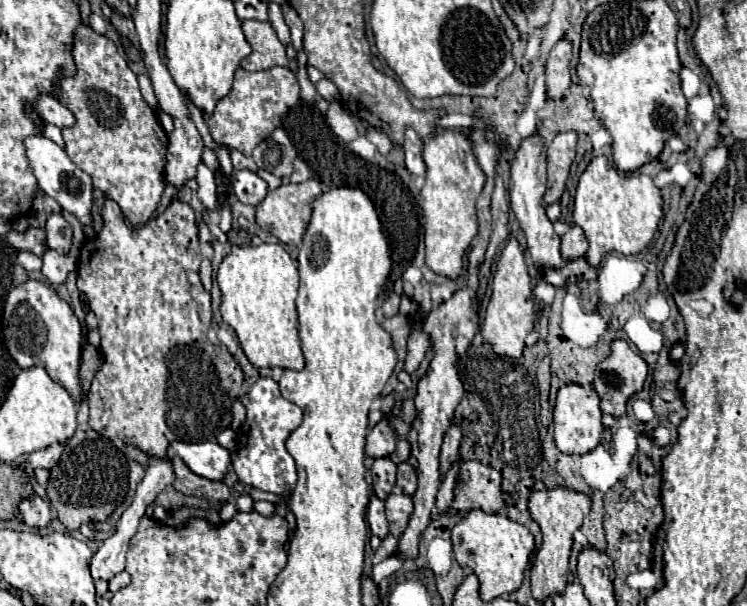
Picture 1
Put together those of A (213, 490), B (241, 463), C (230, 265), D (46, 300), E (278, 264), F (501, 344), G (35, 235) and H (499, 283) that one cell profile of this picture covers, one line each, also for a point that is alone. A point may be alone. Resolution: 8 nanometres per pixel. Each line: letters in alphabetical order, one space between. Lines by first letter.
A
B
C E
D
F H
G

